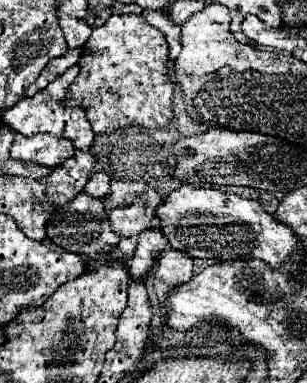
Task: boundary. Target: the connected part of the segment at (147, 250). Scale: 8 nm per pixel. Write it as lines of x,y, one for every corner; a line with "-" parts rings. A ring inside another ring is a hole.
144,229
140,235
138,235
138,245
136,245
136,251
134,251
134,257
128,261
130,265
130,275
134,279
142,279
150,267
154,265
158,253
162,249
166,249
168,241
166,241
166,235
162,235
162,229

